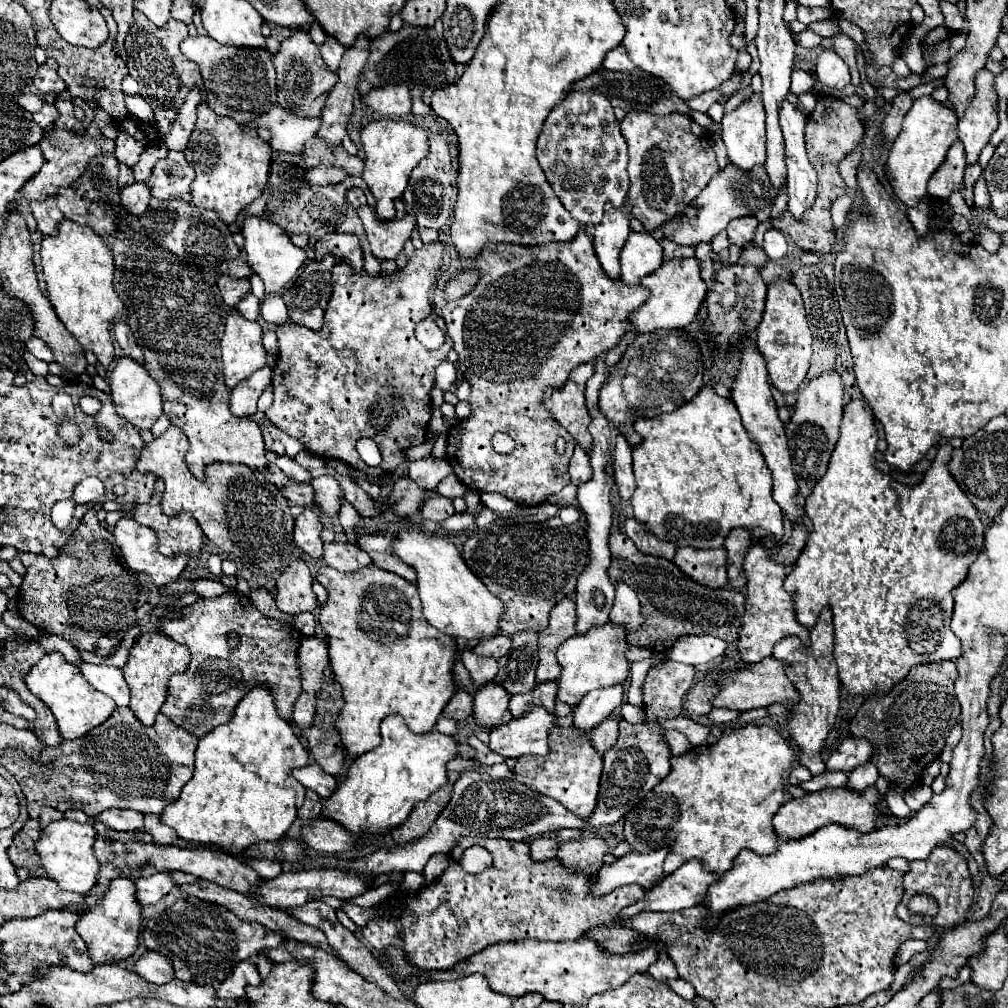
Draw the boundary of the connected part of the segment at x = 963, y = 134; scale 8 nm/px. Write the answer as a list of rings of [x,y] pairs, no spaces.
[[[987,68],[975,76],[975,98],[959,120],[959,140],[965,146],[967,164],[975,162],[999,126],[999,98],[995,92],[995,74]]]

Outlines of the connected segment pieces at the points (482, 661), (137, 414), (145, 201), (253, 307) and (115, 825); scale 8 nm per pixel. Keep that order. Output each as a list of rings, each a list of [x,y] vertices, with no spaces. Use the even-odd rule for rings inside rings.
[[[465,648],[463,650],[463,664],[471,672],[471,678],[475,680],[477,686],[483,686],[487,680],[493,680],[497,674],[497,660],[489,656],[479,656],[473,650]]]
[[[121,356],[111,372],[111,396],[115,400],[119,416],[127,422],[135,424],[139,430],[149,430],[163,412],[163,398],[161,398],[161,384],[147,372],[147,368],[135,362],[129,356]]]
[[[135,182],[131,186],[125,186],[121,192],[121,206],[129,210],[131,214],[143,214],[149,206],[151,190],[147,182]]]
[[[251,292],[235,306],[247,320],[257,320],[259,318],[259,306],[261,306],[261,300],[255,298]]]
[[[105,810],[93,820],[103,822],[113,830],[139,830],[143,826],[143,814],[133,810]]]

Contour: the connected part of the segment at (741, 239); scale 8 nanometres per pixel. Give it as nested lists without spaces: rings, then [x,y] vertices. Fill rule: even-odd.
[[[743,216],[743,218],[731,220],[731,224],[727,226],[729,242],[743,248],[745,244],[749,244],[753,240],[753,232],[755,232],[757,224],[759,224],[759,220],[755,216]]]

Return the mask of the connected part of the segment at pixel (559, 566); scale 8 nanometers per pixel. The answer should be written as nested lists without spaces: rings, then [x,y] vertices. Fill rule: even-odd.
[[[559,516],[545,522],[497,520],[489,528],[479,530],[477,534],[467,538],[463,546],[463,560],[473,570],[473,574],[505,604],[505,612],[499,620],[499,628],[503,632],[515,634],[527,628],[535,628],[541,632],[549,622],[551,608],[575,590],[575,580],[583,570],[583,564],[587,564],[587,538],[583,536],[581,524],[565,526]]]

